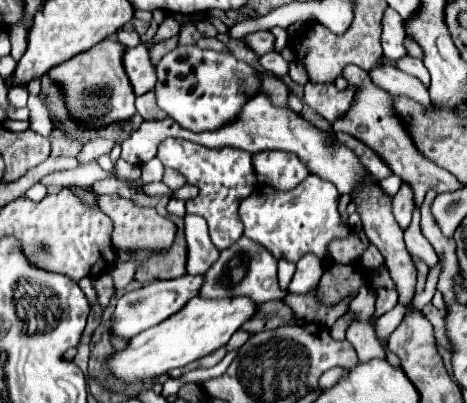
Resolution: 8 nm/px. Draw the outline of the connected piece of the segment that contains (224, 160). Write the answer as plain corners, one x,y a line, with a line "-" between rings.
167,138
159,146
157,158
163,162
163,166
177,170
179,174
187,178
189,184
199,188
197,198
187,200
187,212
199,214
207,220
211,242
219,250
233,246
243,236
243,224
237,216
237,206
243,198
247,198
253,192
257,184
255,172
251,168
251,154
237,148
211,150
211,148
181,140
181,138

